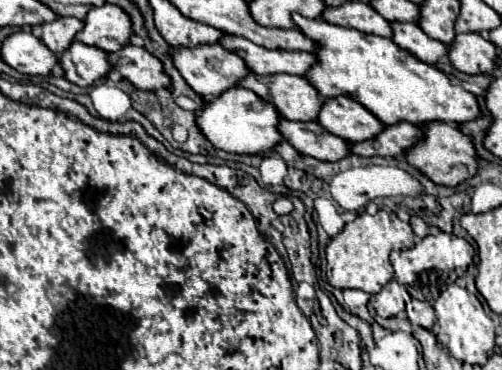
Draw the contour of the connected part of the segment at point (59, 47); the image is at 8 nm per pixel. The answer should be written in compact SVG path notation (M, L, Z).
M58 18L50 24L42 24L42 42L54 52L66 52L74 42L74 36L82 30L82 20L74 18Z

